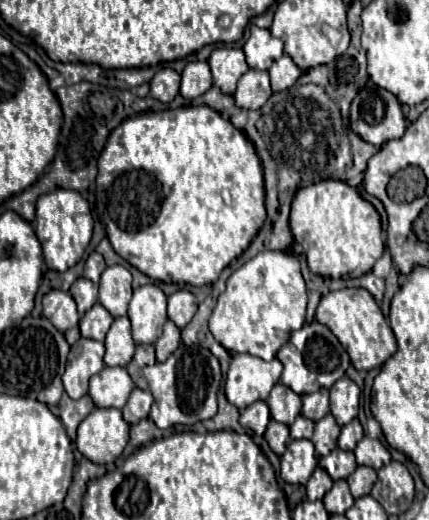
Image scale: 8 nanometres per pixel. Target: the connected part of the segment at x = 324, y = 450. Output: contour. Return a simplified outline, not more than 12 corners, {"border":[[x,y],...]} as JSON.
{"border":[[329,413],[315,423],[313,445],[317,455],[337,447],[341,427]]}

